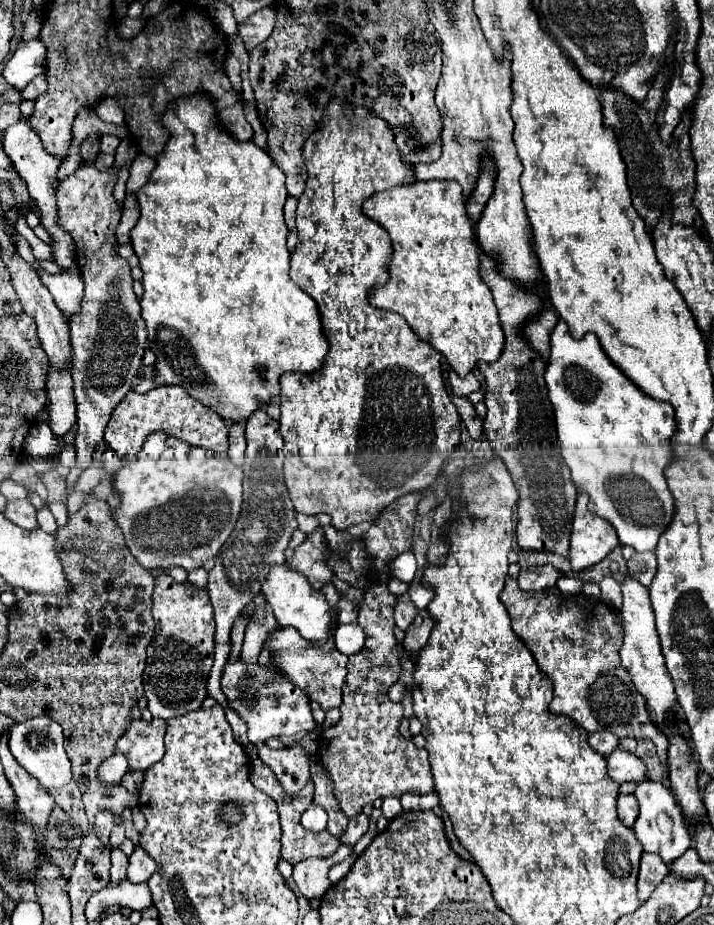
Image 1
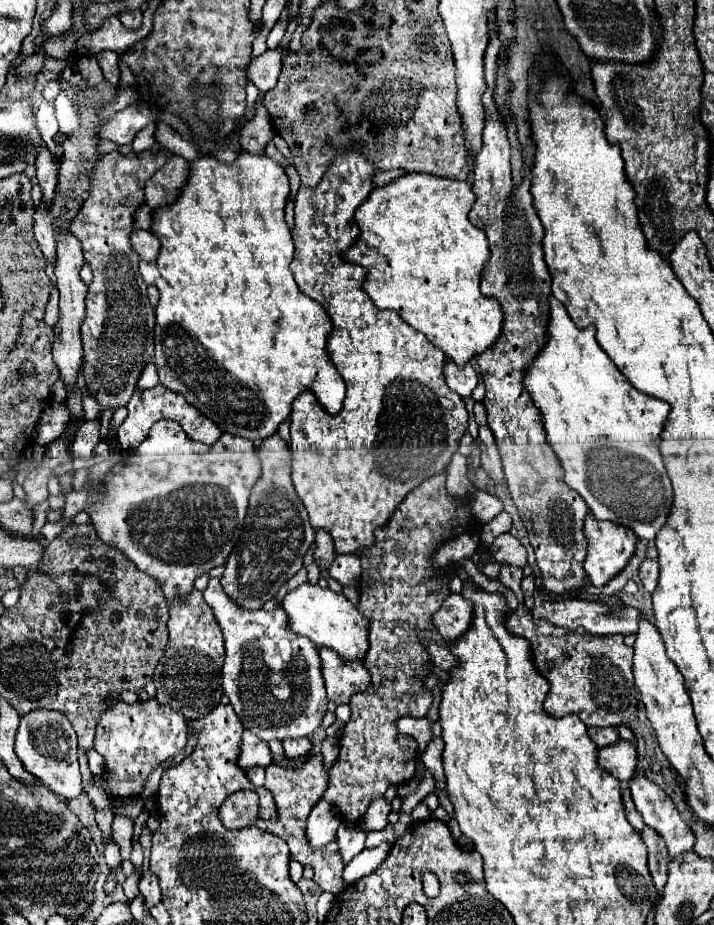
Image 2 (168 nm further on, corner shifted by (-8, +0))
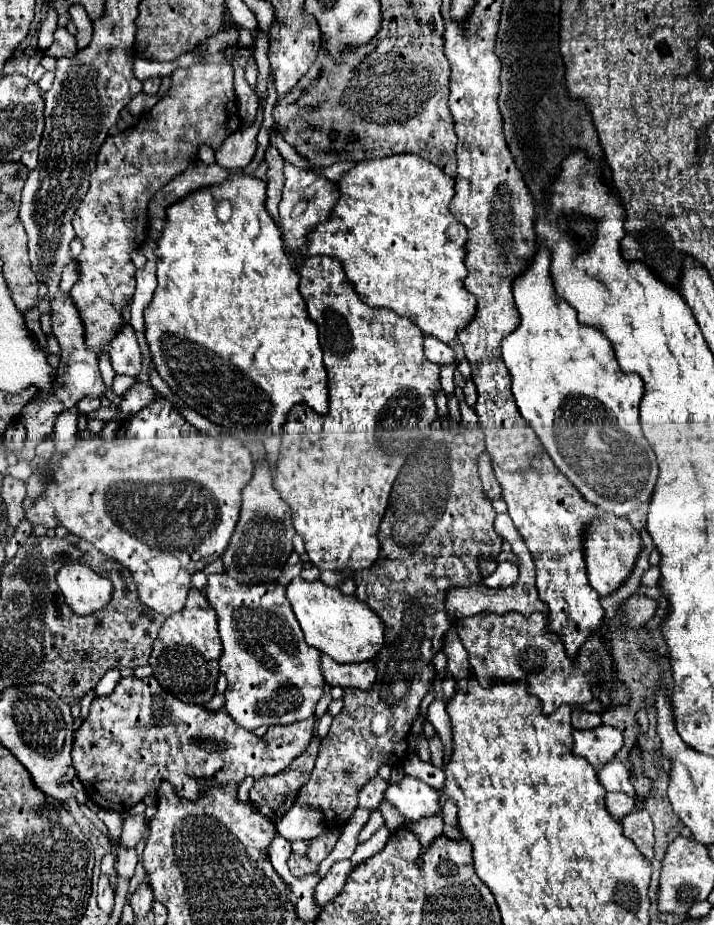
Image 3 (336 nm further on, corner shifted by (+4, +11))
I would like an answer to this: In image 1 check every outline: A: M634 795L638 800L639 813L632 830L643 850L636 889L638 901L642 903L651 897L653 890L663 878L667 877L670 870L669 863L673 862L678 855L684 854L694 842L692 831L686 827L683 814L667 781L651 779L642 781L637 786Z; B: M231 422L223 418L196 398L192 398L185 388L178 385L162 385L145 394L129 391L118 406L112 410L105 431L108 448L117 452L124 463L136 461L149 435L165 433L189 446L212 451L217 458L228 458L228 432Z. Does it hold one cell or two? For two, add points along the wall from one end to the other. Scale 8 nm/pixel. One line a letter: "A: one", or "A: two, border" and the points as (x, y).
A: two, border (643, 853), (654, 852), (668, 864)
B: one

